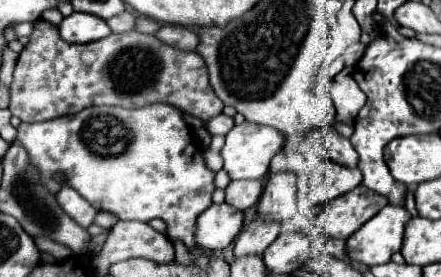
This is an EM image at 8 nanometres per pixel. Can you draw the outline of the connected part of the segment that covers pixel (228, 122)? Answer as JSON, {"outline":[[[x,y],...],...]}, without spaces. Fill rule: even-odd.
{"outline":[[[216,115],[210,121],[206,121],[204,127],[210,131],[210,135],[226,135],[234,127],[234,119],[226,115]]]}

